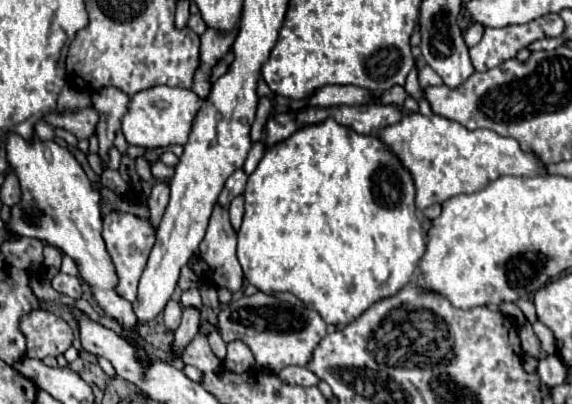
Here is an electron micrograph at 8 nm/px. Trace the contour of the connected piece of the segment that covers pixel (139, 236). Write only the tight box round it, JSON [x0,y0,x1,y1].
[103,212,155,302]

